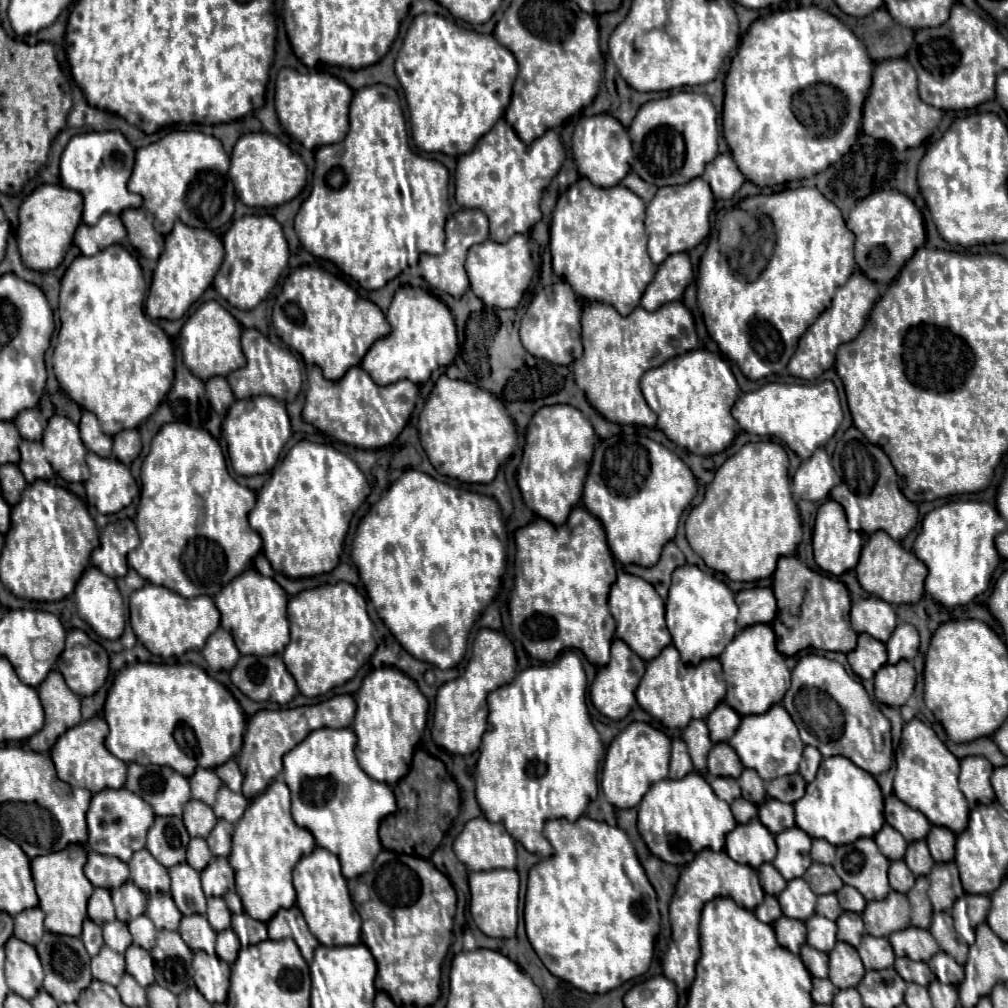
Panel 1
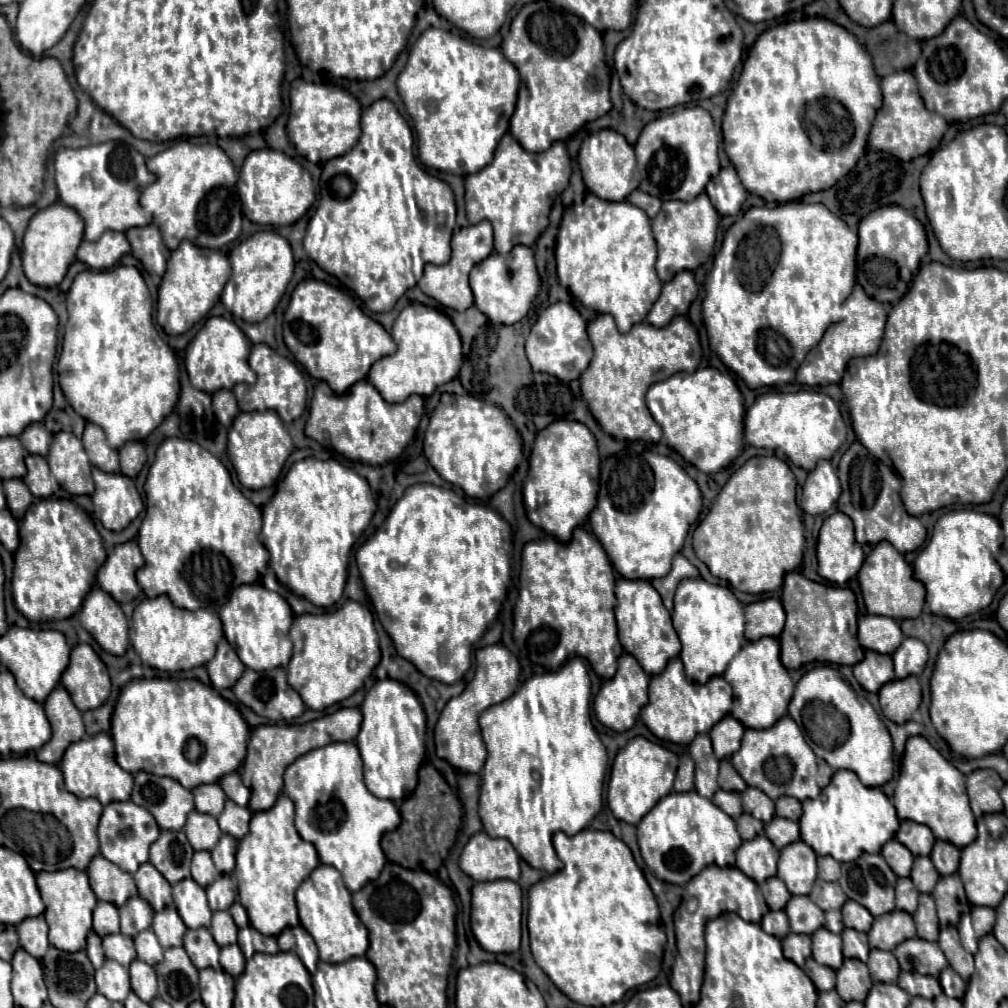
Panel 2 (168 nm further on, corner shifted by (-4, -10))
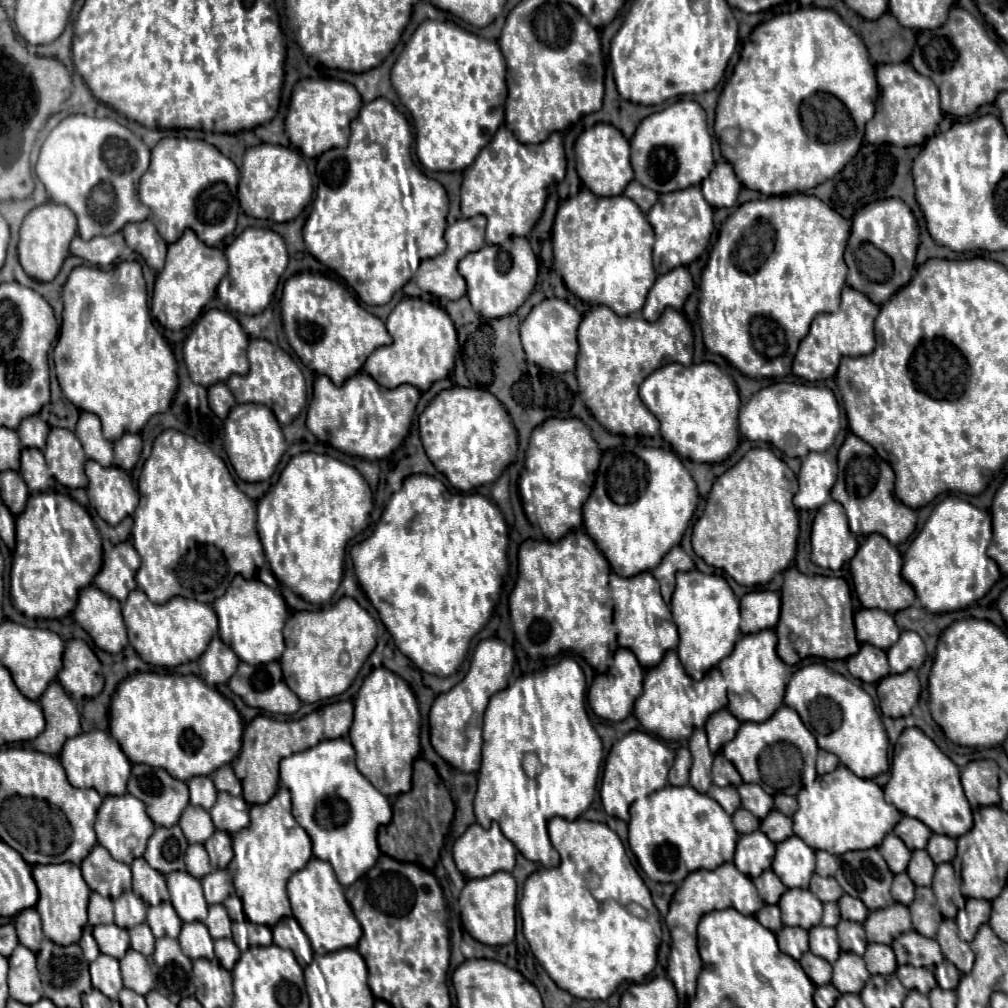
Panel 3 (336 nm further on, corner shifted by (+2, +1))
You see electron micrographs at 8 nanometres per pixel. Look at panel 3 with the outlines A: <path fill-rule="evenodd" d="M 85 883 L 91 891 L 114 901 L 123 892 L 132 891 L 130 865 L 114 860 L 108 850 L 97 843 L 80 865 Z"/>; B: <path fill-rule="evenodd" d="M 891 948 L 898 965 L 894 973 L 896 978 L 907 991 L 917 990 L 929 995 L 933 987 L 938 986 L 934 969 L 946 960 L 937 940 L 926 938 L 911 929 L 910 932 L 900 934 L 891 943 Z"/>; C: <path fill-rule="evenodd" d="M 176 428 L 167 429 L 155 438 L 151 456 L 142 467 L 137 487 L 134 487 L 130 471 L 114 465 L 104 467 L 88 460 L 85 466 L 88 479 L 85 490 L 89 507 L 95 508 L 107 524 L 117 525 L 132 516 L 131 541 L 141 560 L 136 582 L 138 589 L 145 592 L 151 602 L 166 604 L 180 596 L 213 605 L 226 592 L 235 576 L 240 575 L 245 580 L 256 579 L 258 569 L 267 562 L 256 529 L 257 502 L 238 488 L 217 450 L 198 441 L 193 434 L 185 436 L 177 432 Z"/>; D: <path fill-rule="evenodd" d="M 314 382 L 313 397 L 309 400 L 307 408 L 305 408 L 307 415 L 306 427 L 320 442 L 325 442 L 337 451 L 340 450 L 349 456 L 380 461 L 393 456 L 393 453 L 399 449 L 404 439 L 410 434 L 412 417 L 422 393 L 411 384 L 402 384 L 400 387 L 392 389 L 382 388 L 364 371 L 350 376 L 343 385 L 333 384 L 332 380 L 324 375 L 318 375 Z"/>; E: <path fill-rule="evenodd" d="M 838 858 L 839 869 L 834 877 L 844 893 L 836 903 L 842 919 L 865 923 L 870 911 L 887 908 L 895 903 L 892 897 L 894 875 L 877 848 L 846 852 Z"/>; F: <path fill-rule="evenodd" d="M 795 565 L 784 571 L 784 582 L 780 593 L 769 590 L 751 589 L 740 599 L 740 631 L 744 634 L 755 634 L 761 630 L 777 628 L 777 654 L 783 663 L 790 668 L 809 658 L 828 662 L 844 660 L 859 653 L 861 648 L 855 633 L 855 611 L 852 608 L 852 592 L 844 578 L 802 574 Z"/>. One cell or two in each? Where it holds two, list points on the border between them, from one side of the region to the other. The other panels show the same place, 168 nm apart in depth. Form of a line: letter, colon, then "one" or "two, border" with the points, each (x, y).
A: one
B: two, border (898, 965), (909, 963), (914, 966), (927, 967), (933, 971)
C: two, border (137, 487), (137, 504), (132, 515)
D: one
E: two, border (844, 893), (856, 896), (870, 910)
F: two, border (780, 593), (779, 618), (776, 627)

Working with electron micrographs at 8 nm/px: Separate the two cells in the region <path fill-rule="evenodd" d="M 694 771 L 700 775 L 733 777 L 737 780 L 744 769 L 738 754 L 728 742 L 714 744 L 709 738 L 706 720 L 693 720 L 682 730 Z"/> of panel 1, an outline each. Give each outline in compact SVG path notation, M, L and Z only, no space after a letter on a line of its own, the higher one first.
M693 720L682 730L683 741L686 741L694 771L708 775L708 753L714 746L709 738L706 720Z
M728 742L714 744L708 753L708 774L737 780L744 766Z

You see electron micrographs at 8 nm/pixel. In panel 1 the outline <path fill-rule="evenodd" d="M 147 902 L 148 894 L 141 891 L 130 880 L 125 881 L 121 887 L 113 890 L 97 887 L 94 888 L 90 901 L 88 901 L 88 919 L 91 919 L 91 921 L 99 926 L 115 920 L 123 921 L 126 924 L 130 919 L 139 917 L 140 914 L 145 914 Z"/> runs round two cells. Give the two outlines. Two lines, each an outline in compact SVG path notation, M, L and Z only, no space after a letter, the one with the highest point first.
M127 880L121 887L110 890L116 920L128 923L130 919L145 914L148 894L141 891L133 881Z
M94 888L88 901L88 919L99 926L116 920L116 911L109 889Z

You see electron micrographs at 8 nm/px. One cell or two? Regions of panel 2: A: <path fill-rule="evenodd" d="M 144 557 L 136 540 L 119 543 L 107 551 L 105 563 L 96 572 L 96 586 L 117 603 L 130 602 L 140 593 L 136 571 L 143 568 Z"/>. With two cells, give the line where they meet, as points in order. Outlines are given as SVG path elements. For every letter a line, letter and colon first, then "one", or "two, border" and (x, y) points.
A: one

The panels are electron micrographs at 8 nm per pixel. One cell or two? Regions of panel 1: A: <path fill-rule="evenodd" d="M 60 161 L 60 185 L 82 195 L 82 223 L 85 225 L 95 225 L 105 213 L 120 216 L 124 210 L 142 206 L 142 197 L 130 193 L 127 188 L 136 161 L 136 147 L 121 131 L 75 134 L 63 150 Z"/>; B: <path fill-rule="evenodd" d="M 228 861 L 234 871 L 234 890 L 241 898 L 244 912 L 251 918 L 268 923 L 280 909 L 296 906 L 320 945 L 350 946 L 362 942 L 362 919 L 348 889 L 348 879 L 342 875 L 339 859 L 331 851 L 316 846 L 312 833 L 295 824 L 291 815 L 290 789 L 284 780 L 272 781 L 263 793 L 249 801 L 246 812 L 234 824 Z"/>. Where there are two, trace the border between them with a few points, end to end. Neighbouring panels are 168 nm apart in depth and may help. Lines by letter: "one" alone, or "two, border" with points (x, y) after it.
A: one
B: two, border (316, 846), (293, 867), (291, 881), (295, 891), (296, 905)

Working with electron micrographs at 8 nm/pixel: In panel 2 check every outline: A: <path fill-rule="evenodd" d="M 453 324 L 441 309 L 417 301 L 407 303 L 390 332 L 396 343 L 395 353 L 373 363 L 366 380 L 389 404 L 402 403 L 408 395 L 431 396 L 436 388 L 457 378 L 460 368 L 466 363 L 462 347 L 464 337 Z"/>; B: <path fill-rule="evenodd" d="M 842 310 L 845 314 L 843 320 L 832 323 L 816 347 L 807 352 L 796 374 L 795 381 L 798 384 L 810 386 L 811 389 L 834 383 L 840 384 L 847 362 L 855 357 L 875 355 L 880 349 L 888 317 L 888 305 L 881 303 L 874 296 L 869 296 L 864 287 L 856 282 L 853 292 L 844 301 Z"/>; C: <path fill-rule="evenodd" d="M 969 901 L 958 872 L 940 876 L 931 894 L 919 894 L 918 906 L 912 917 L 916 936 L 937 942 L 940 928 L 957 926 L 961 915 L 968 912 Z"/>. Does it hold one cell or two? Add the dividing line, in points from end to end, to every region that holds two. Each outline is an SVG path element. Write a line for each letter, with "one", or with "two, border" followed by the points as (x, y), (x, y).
A: one
B: one
C: two, border (930, 894), (935, 905), (937, 919), (941, 926)

